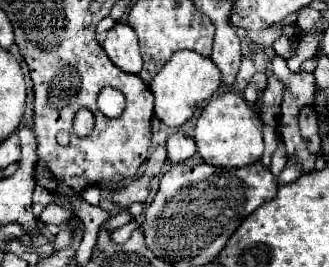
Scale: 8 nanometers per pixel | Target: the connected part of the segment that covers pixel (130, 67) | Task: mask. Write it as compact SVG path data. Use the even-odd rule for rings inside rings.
M116 22L102 44L108 58L124 72L138 74L142 70L142 56L136 40L136 32L126 22Z

